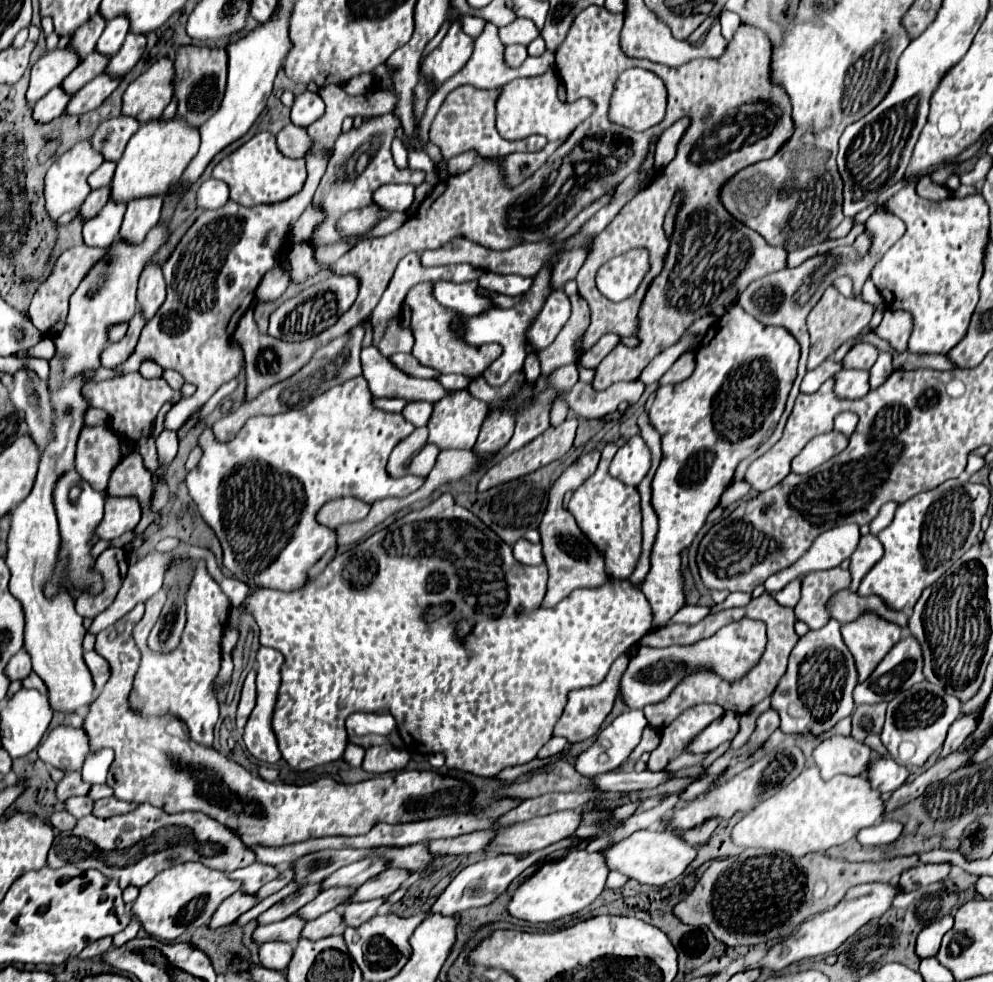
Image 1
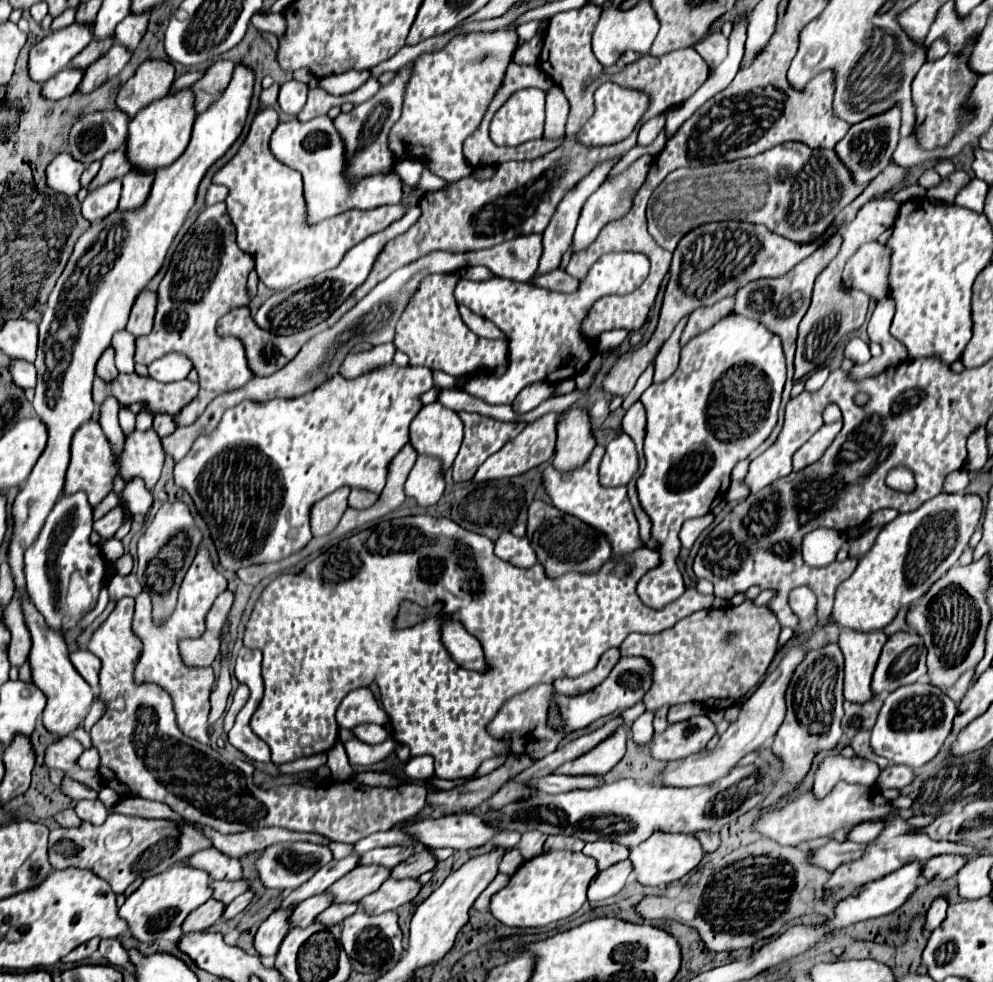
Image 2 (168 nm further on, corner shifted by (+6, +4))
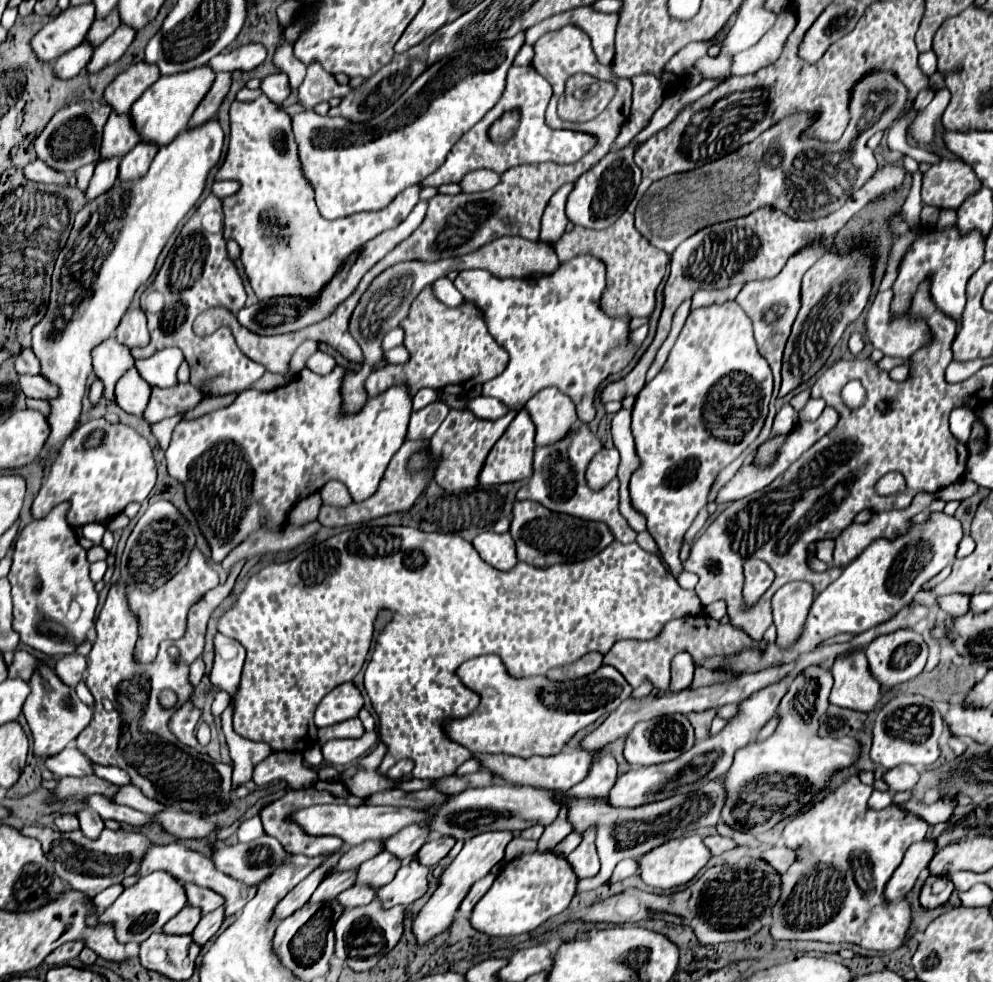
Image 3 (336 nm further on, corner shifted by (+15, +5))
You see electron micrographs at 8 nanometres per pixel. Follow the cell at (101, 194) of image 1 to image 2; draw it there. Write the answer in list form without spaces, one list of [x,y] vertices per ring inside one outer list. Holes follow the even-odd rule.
[[[121,145],[121,149],[113,151],[113,153],[107,153],[103,159],[101,159],[101,169],[99,173],[95,175],[95,179],[91,181],[89,185],[89,191],[91,189],[97,189],[99,185],[105,185],[107,181],[111,179],[121,179],[125,177],[125,173],[131,171],[131,163],[127,159],[127,151],[125,151],[125,145]]]

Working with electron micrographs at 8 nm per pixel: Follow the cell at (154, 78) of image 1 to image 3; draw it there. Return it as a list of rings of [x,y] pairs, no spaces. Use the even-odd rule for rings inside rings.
[[[138,62],[116,76],[116,80],[106,88],[104,100],[118,112],[124,114],[140,98],[140,94],[150,88],[160,78],[160,70],[152,64]]]

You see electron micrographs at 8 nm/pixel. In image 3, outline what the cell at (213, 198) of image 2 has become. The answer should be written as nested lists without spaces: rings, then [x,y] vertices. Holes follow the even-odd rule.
[[[226,180],[226,182],[214,182],[212,186],[212,194],[218,198],[226,198],[230,194],[234,194],[238,190],[238,182],[234,180]]]

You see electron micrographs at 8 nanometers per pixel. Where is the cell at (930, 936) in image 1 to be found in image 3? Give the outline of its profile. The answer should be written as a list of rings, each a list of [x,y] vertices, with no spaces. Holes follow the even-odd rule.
[[[928,876],[926,884],[922,886],[922,892],[920,892],[920,904],[924,910],[934,910],[938,908],[940,904],[944,904],[950,894],[952,894],[954,886],[950,882],[950,878],[946,876]]]

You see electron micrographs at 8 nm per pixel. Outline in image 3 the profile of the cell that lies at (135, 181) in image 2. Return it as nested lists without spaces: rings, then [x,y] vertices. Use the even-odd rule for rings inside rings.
[[[136,144],[136,148],[132,148],[132,152],[128,152],[120,160],[118,180],[138,180],[138,178],[142,178],[148,172],[150,162],[156,156],[156,152],[158,152],[158,146]]]

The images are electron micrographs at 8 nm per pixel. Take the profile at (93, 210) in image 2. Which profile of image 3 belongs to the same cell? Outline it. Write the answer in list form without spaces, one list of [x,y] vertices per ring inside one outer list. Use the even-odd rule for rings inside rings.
[[[110,158],[110,160],[100,160],[96,164],[96,170],[94,170],[94,176],[88,184],[88,188],[84,190],[84,196],[88,200],[94,200],[98,196],[102,196],[104,192],[108,192],[108,188],[112,188],[112,184],[116,182],[118,178],[118,162],[116,158]]]

